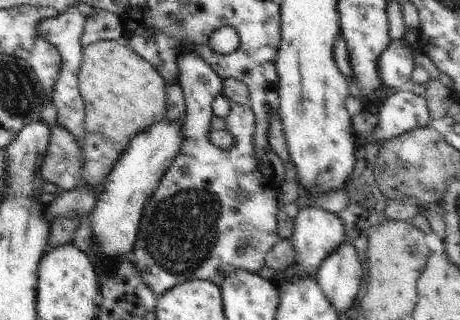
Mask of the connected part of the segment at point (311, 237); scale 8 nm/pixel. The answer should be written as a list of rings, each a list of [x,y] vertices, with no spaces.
[[[315,207],[299,209],[298,215],[294,219],[293,234],[290,238],[294,250],[292,263],[275,271],[271,282],[279,290],[279,286],[286,281],[317,276],[320,264],[323,264],[323,261],[331,256],[345,240],[343,223],[336,214]]]

